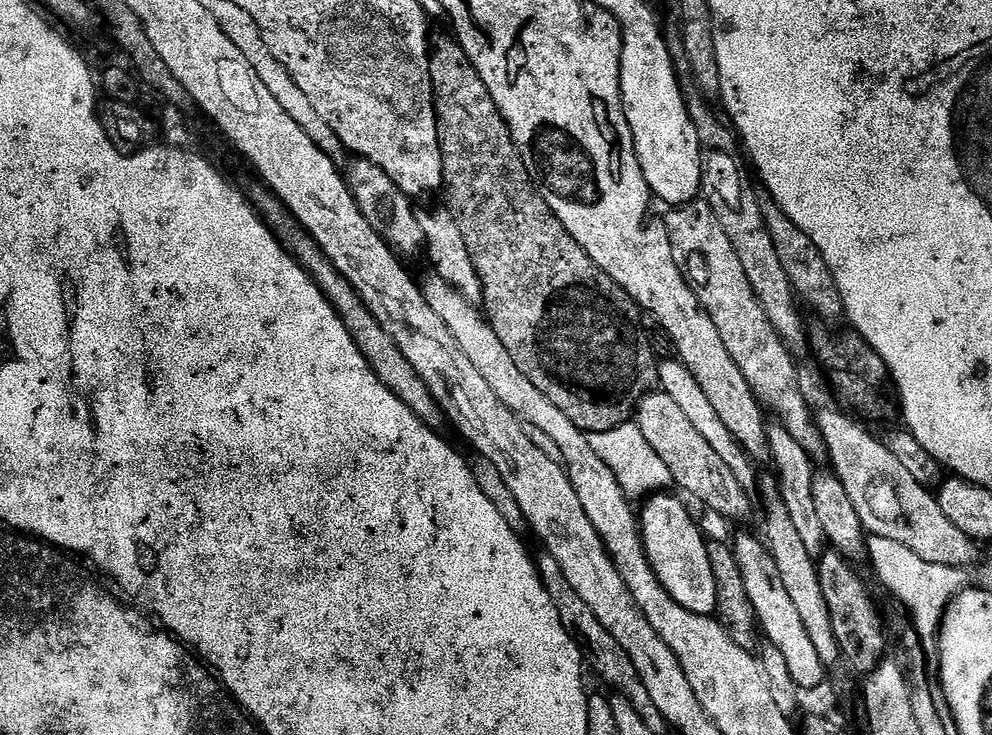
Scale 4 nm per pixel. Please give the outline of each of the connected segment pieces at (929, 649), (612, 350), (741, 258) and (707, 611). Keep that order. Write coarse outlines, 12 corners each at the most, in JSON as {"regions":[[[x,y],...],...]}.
{"regions":[[[914,555],[880,580],[912,615],[927,667],[940,666],[944,611],[965,569]],[[451,35],[447,211],[514,366],[586,433],[657,387],[641,309],[574,242]],[[666,39],[698,130],[700,191],[793,357],[808,328],[774,250],[741,141]],[[657,494],[639,513],[650,566],[678,606],[716,611],[708,540]]]}

